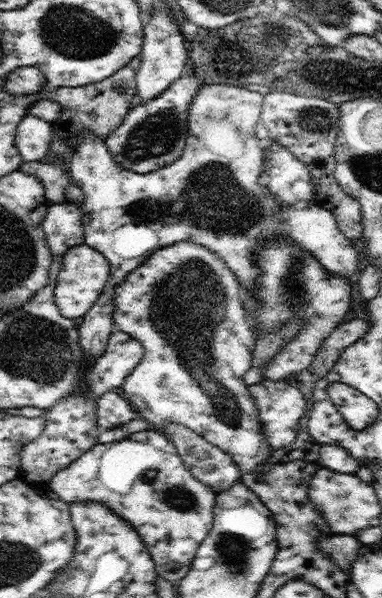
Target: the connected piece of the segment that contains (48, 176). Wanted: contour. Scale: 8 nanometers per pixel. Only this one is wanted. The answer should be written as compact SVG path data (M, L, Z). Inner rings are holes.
M32 161L32 163L22 162L19 165L27 177L34 177L44 185L45 198L48 203L62 203L65 201L66 185L72 182L68 173L64 172L62 167L54 165L54 163L42 163L40 161Z

